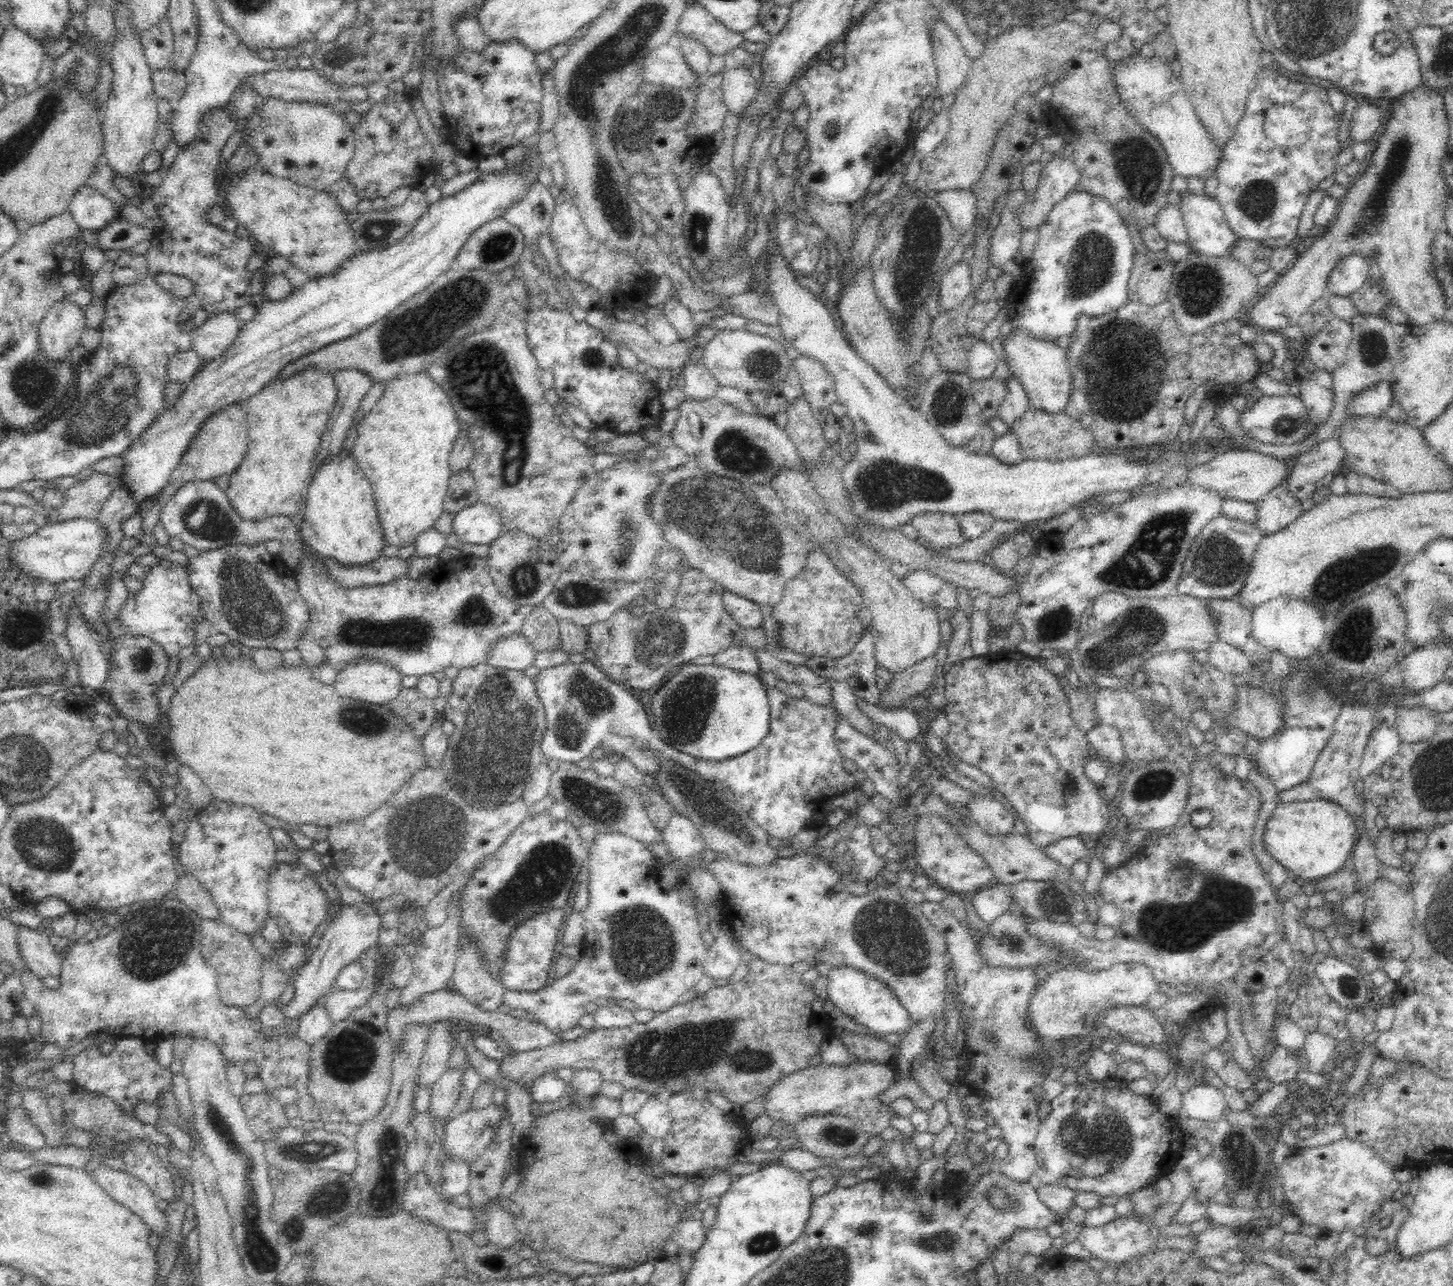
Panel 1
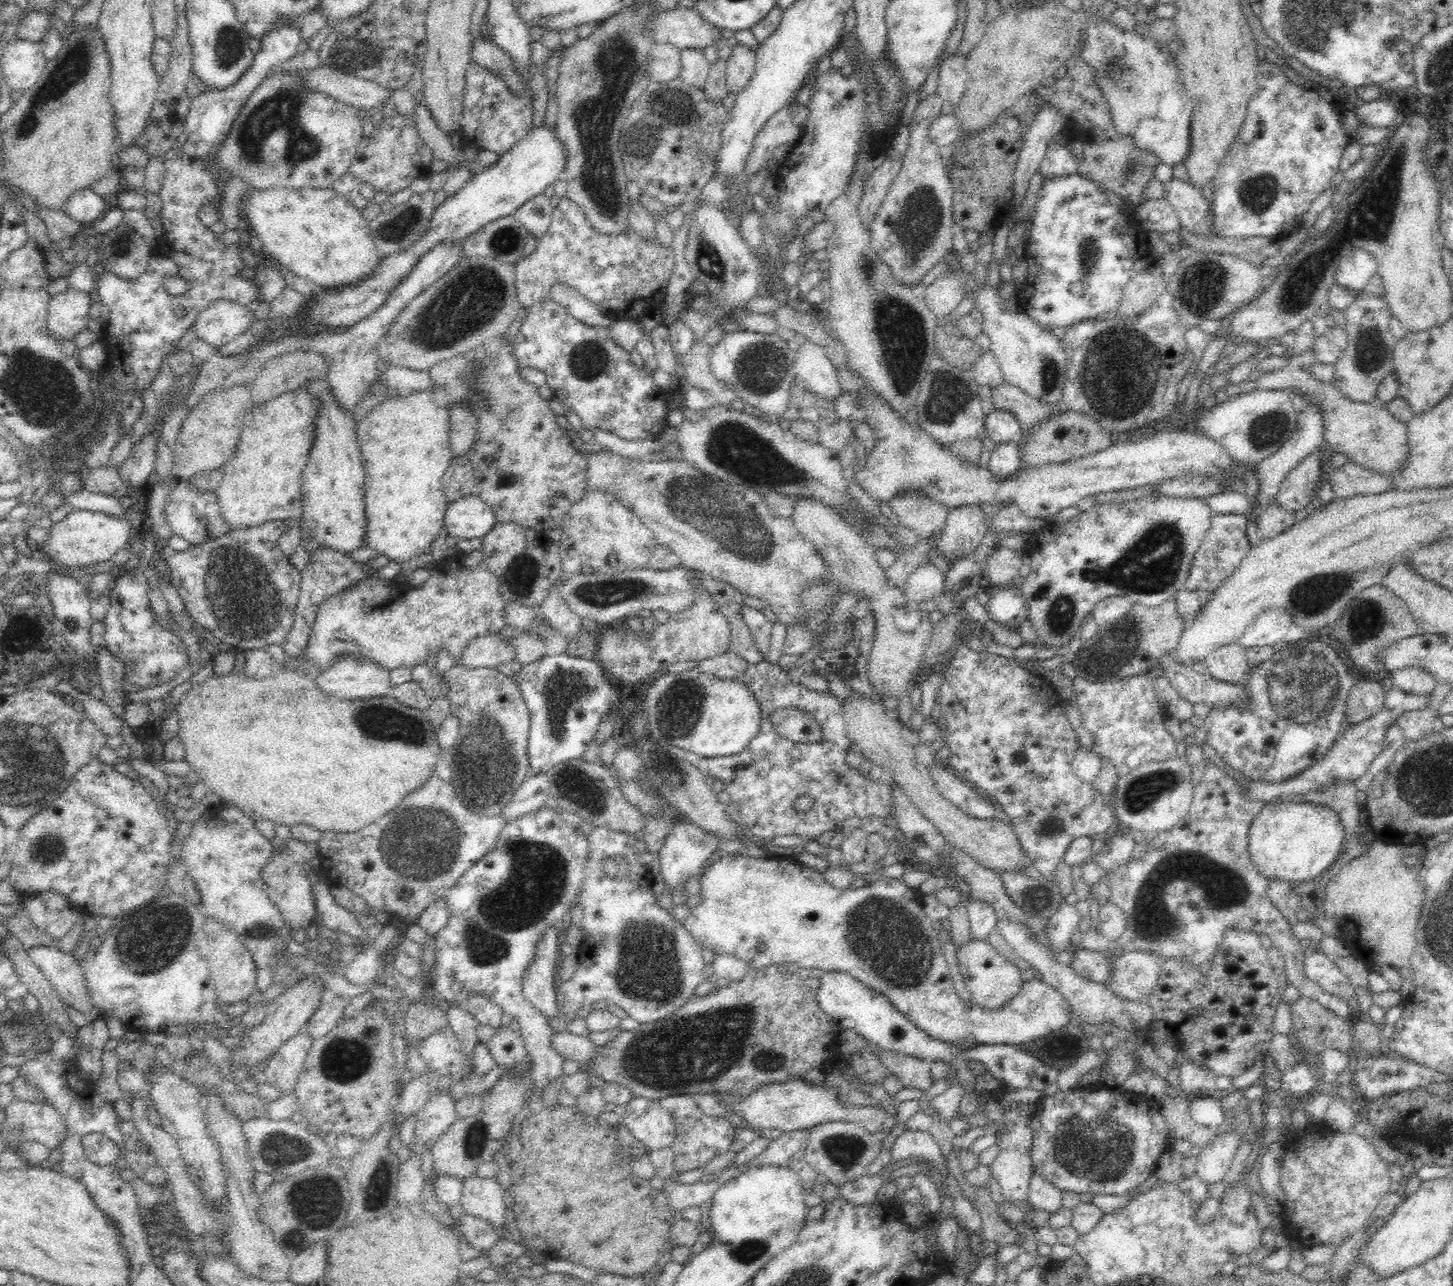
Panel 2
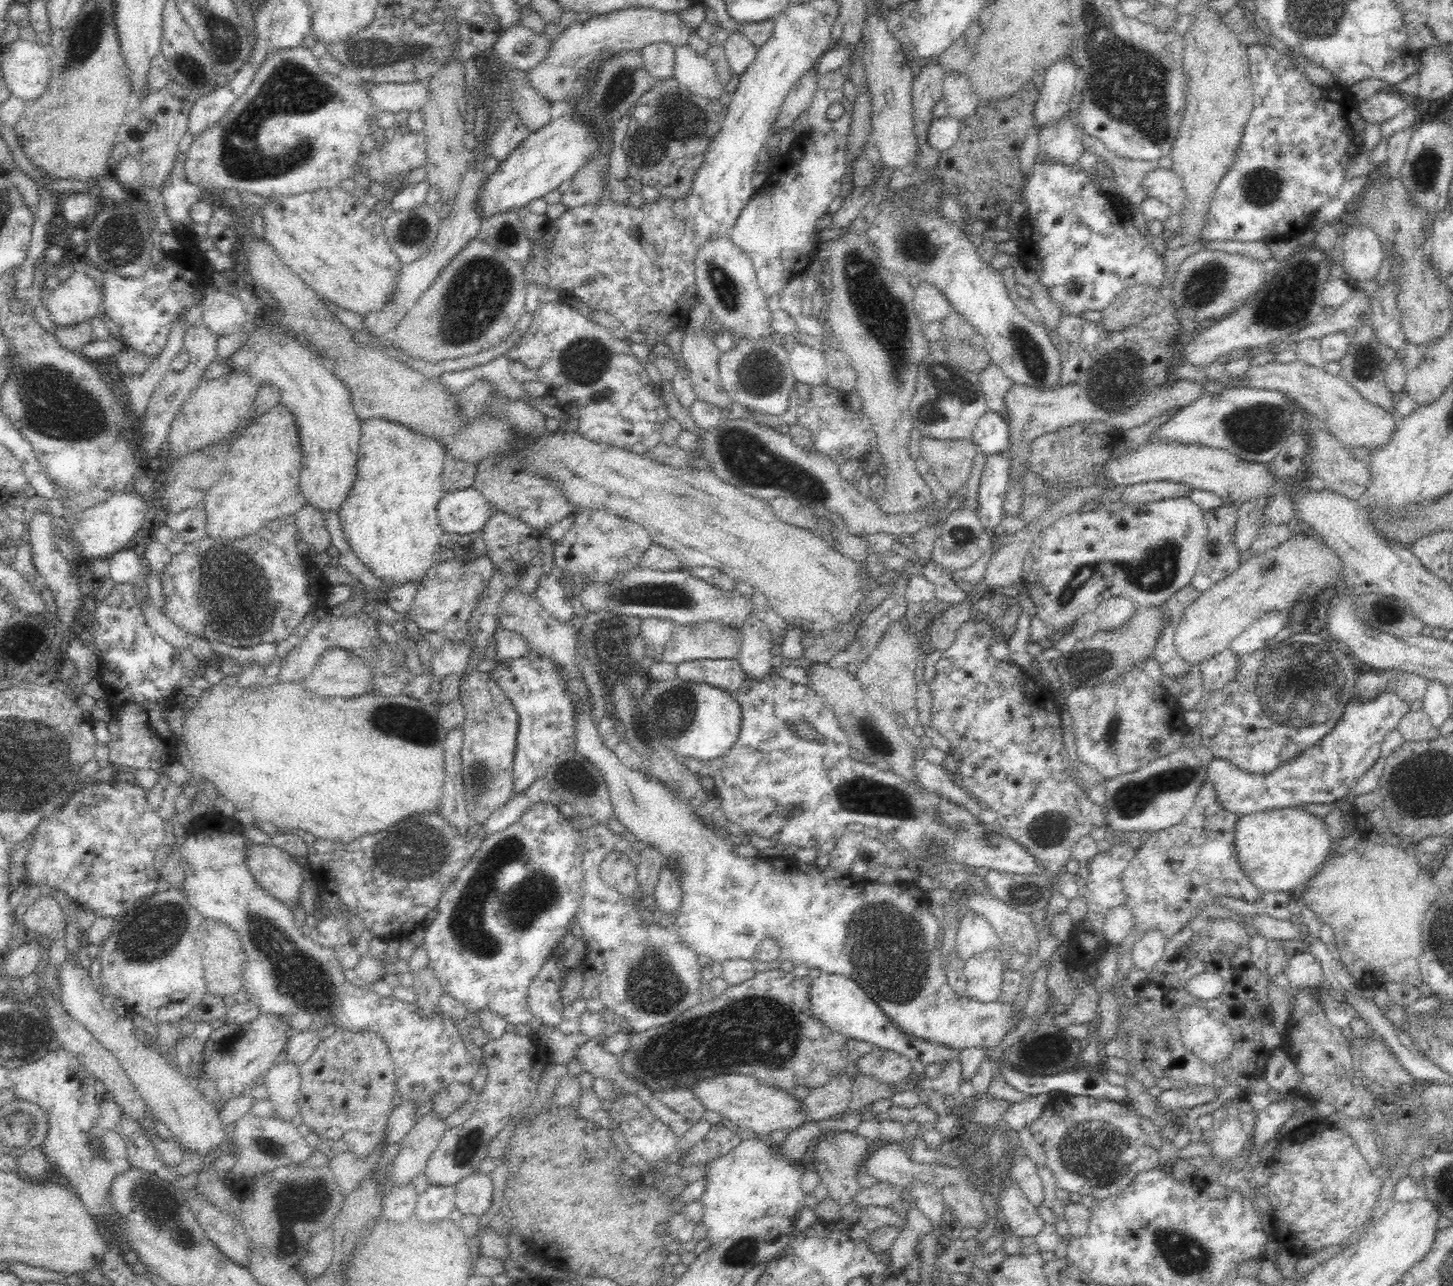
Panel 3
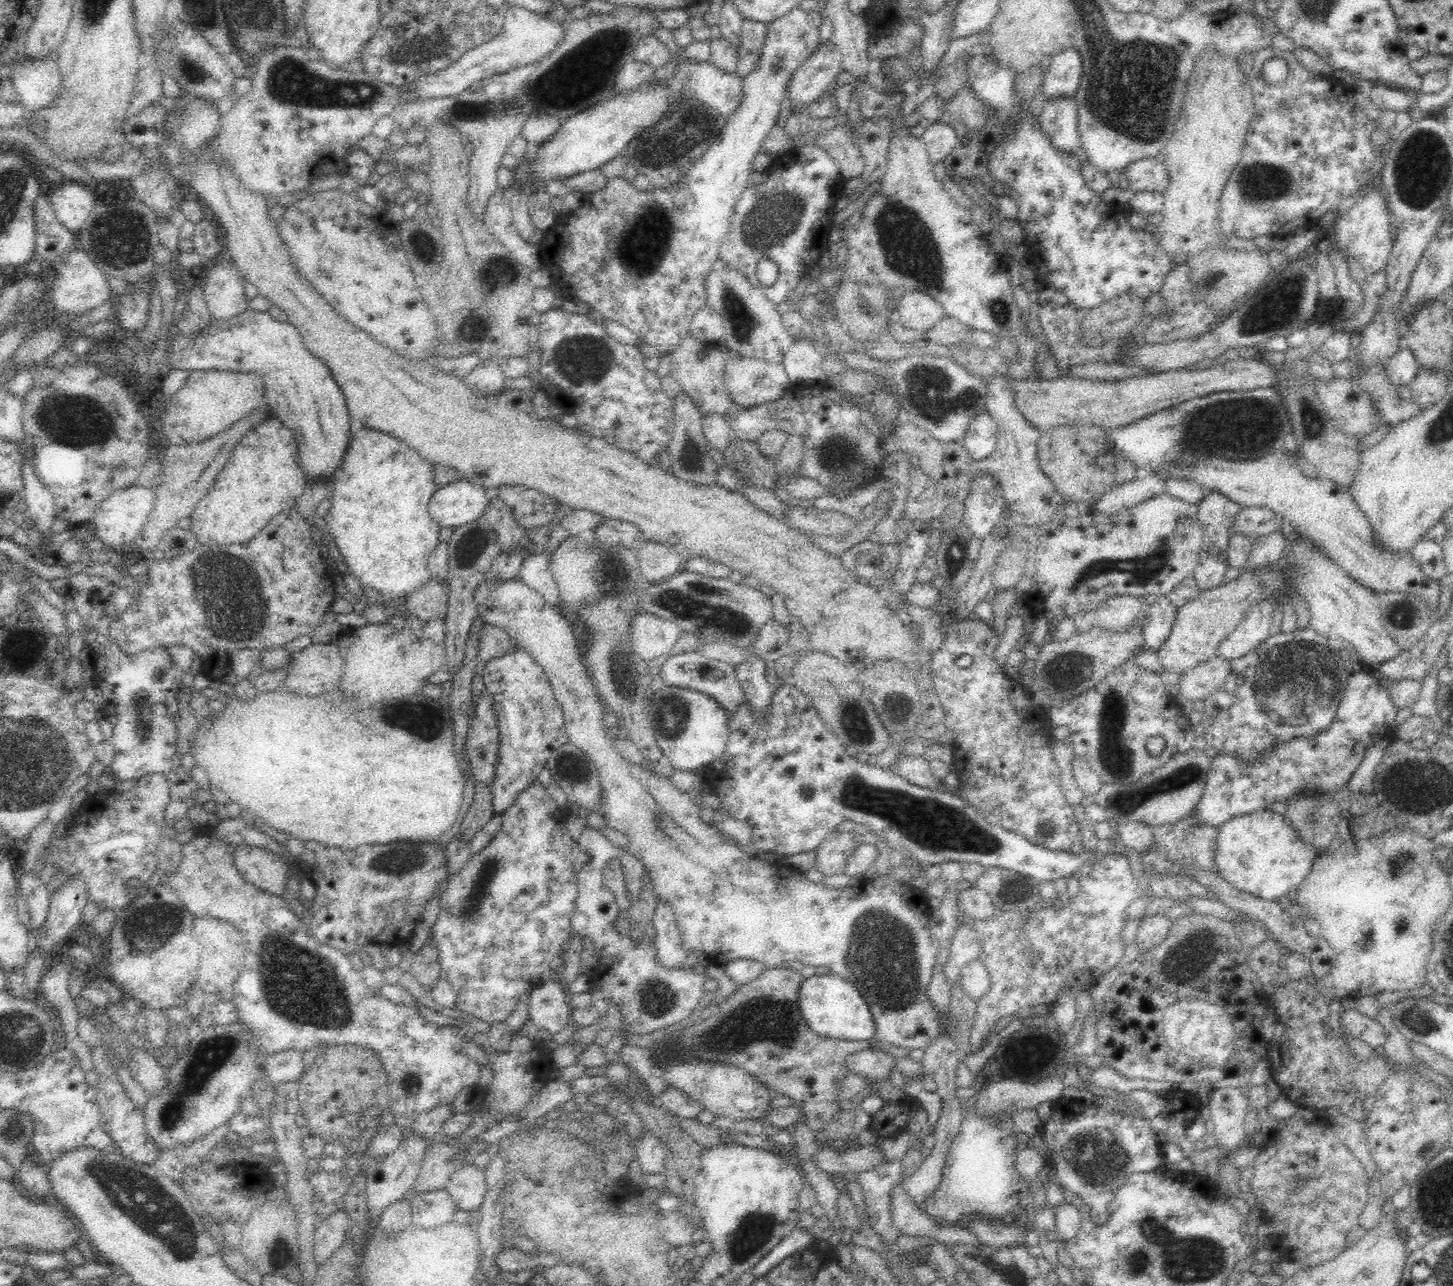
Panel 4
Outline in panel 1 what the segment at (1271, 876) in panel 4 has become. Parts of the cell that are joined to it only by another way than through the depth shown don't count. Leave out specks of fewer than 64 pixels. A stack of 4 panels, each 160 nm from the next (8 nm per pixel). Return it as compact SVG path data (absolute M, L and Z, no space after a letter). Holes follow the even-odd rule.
M1314 799L1300 802L1278 802L1264 824L1262 843L1266 853L1272 855L1278 863L1294 878L1310 882L1322 879L1344 868L1344 861L1353 850L1358 835L1356 819L1342 809L1340 805L1326 799Z

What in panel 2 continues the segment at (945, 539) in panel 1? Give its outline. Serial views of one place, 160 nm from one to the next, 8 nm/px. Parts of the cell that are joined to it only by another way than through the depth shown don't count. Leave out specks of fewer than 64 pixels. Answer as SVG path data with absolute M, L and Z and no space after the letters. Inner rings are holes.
M898 490L888 504L899 525L912 529L920 539L928 540L932 534L941 534L944 529L947 505L930 498L925 492Z

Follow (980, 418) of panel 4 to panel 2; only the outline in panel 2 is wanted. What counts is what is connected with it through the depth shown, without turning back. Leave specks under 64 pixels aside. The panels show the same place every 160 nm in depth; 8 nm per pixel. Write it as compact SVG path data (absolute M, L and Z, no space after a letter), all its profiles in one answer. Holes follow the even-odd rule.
M995 409L985 416L982 432L994 445L1008 444L1016 440L1021 432L1014 414L1006 410Z

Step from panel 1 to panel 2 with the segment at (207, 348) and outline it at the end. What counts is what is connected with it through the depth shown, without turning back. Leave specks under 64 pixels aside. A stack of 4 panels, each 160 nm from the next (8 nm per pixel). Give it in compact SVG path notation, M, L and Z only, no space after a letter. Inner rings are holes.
M218 298L199 312L194 321L197 338L217 349L240 336L249 327L252 316L247 305Z

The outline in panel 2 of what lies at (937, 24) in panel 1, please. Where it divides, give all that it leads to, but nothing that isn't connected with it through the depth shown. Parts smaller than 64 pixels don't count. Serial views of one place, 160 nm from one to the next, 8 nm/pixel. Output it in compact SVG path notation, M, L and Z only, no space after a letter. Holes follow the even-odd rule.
M955 52L940 64L936 92L954 108L962 100L968 80L966 62L965 58Z

